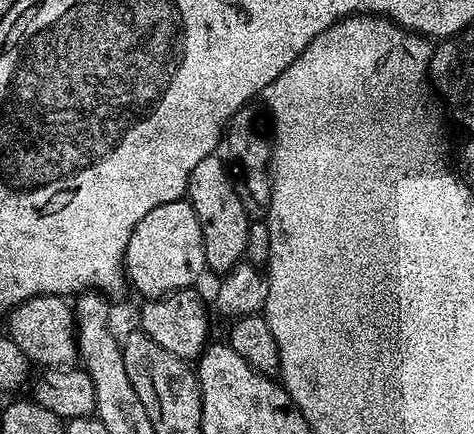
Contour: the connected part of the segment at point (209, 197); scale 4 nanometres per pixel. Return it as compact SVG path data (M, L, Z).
M214 153L203 157L189 178L187 202L195 209L195 217L199 217L199 229L203 233L203 253L205 266L210 272L224 273L245 259L245 246L249 232L249 214L243 209L243 201L239 201L239 193L233 188L233 176L224 158Z

